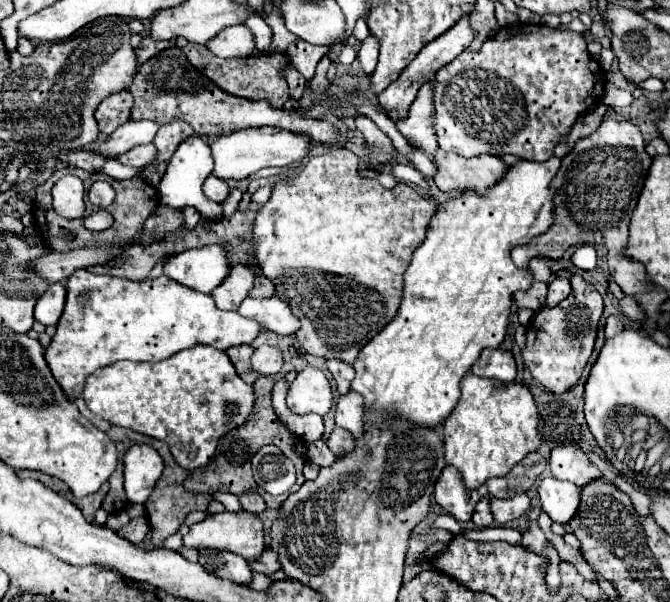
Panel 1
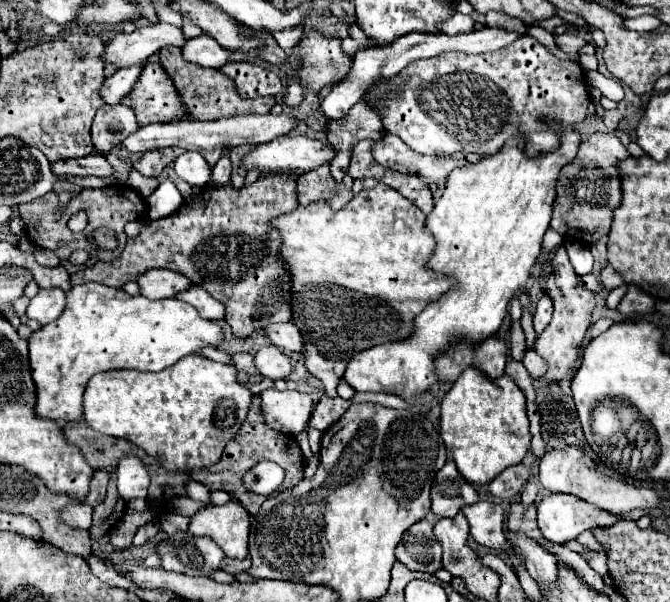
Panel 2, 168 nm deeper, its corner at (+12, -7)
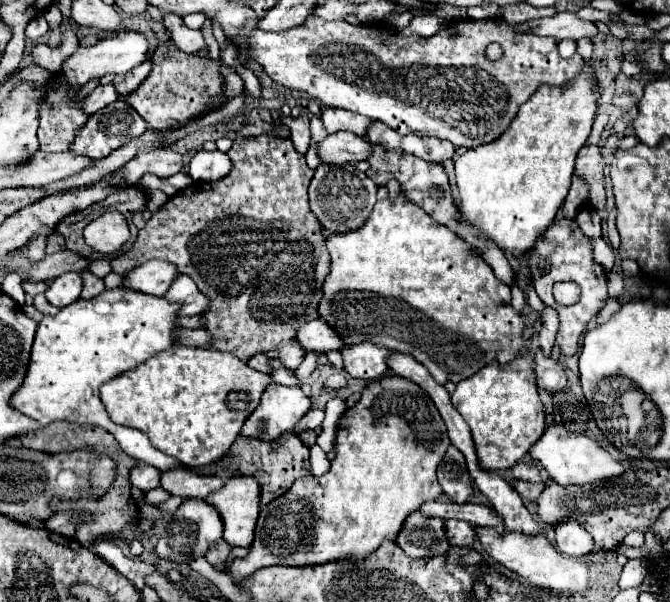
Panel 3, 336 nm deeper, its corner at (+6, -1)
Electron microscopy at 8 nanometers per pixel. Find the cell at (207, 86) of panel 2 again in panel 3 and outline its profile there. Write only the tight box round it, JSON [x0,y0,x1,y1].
[124,41,222,129]

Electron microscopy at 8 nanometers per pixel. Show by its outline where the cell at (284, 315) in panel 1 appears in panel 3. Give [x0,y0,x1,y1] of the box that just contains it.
[296,319,342,353]

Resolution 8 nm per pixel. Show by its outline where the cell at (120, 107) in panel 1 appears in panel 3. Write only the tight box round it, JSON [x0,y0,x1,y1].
[70,99,146,159]

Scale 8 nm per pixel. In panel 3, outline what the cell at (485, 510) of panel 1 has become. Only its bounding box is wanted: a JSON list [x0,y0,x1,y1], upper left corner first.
[446,519,476,547]

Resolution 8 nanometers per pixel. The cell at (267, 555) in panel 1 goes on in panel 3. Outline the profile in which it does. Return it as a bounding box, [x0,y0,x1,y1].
[204,539,230,567]

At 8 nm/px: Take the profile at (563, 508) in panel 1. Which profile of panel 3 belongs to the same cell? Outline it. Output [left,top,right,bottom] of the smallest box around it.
[556,521,594,557]

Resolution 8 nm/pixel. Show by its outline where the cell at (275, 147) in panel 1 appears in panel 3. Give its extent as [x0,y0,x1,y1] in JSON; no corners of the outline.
[318,131,372,163]

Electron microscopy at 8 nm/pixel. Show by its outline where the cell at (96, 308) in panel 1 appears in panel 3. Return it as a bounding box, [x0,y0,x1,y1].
[10,287,182,471]

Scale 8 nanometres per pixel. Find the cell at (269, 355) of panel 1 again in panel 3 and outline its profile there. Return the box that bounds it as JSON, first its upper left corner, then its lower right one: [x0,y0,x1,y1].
[278,341,306,369]

